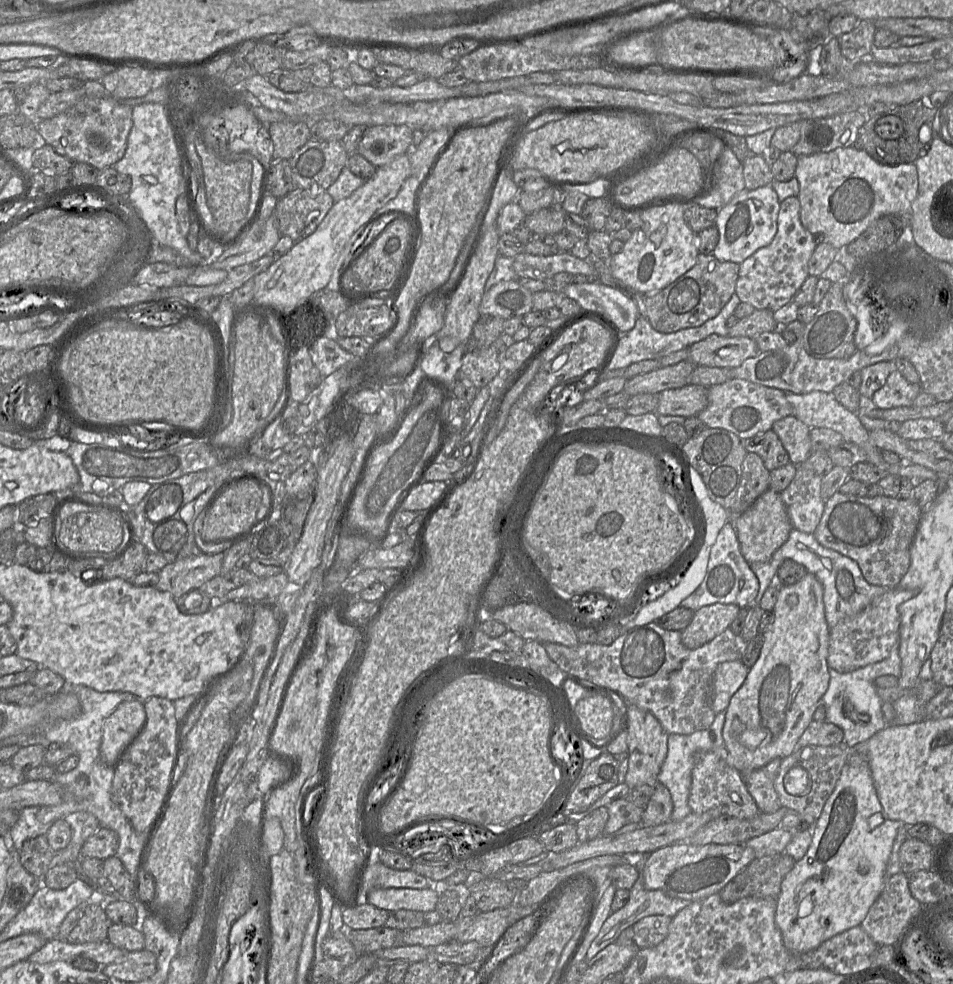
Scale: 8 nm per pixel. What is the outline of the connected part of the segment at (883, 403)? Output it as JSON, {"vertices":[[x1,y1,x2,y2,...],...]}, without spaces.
{"vertices":[[894,370,885,385,874,393,872,400,880,409,907,407,913,405,921,391,921,384,910,383,899,370]]}

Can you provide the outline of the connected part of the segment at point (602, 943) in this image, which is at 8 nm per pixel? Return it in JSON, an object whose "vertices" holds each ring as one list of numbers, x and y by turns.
{"vertices":[[649,854,642,855,641,859,636,863,636,868,639,871,639,877,634,886,630,889,629,901,621,909,613,912,606,919,597,937,591,943,585,961,588,963,604,948,608,945,617,942,620,934,627,928,632,927,635,923,641,919,652,915,665,915,674,917,679,911,691,904,692,901,684,900,680,898,673,898,660,890,648,890,644,885,643,870,646,863,646,859]]}

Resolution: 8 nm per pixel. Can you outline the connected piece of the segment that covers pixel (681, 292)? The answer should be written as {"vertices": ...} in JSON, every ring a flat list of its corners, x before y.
{"vertices":[[591,253,587,260,592,264,594,277,599,282,631,296,637,304,639,314,647,318,651,326,661,333,698,327,716,317,735,293,739,273,739,264,720,261,713,254,699,253,695,265,685,274,656,294,644,294,624,288,613,277,608,260,597,258]]}

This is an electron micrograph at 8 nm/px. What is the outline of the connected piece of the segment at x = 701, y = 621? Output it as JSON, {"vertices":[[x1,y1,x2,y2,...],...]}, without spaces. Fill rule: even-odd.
{"vertices":[[715,603,694,611,691,623,681,631,682,643,690,649,699,648,721,634,738,616,741,608,735,604]]}

